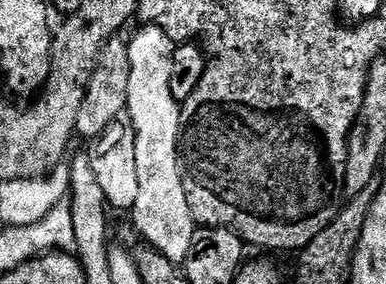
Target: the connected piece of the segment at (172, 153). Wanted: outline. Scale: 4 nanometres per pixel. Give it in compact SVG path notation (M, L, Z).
M146 24L133 38L128 38L129 47L129 104L127 111L133 120L135 135L135 168L139 171L139 199L131 210L132 228L139 234L140 240L161 253L169 261L183 263L191 251L195 232L195 222L191 207L187 207L187 195L181 182L181 162L179 160L179 142L181 140L181 105L171 95L171 57L174 42L158 25Z

